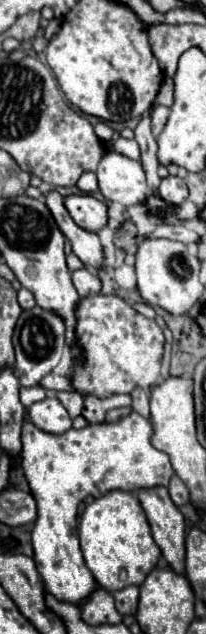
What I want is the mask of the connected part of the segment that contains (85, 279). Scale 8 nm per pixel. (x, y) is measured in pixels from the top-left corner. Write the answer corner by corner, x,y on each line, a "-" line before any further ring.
81,268
81,270
73,272
73,286
77,288
81,298
87,298
87,296
93,296
93,294
101,292
101,280
97,278
95,272
91,272
87,268

